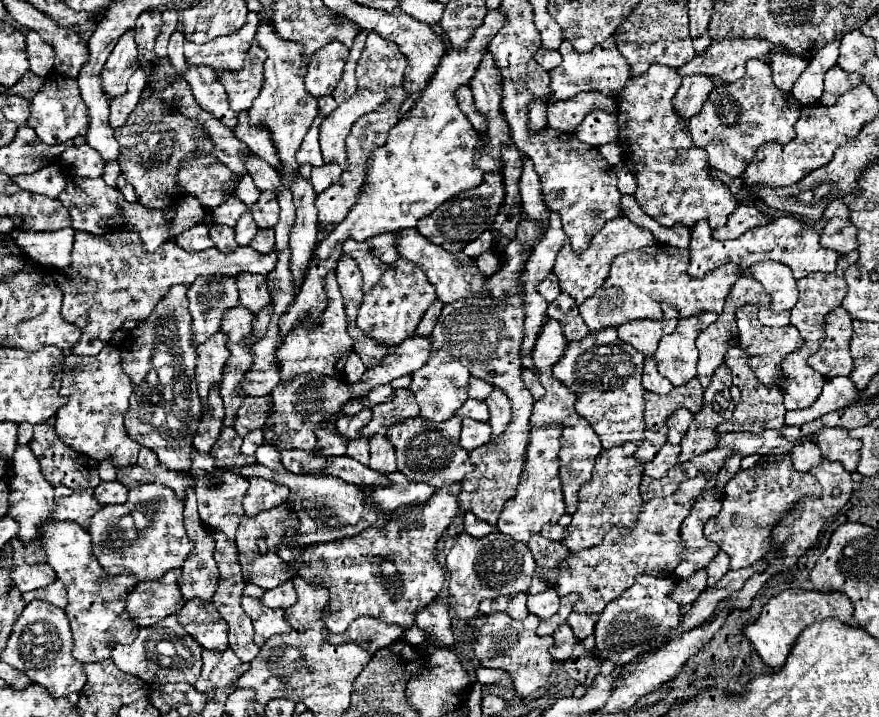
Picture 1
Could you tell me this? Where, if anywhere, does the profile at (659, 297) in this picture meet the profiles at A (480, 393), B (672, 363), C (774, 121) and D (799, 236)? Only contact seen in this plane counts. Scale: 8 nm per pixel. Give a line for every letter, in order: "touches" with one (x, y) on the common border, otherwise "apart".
A: apart
B: touches (700, 312)
C: apart
D: touches (711, 269)

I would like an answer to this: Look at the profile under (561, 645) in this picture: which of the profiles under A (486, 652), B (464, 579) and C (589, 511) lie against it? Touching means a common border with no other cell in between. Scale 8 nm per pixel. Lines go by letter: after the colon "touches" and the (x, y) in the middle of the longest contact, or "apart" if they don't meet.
A: touches (550, 648)
B: apart
C: apart

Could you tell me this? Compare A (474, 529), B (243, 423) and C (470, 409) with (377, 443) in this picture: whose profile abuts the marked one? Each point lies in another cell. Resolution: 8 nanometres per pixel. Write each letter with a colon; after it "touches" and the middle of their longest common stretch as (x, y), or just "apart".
A: apart
B: apart
C: apart

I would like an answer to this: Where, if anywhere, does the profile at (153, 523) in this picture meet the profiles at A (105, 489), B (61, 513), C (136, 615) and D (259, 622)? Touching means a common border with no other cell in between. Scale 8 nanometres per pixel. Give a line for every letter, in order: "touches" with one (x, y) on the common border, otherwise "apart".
A: touches (119, 504)
B: touches (93, 515)
C: touches (160, 578)
D: apart

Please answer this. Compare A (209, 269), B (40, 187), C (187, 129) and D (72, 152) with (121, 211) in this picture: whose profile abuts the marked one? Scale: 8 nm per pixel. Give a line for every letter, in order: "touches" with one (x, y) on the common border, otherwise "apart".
A: touches (154, 251)
B: touches (63, 189)
C: touches (147, 207)
D: touches (84, 177)

